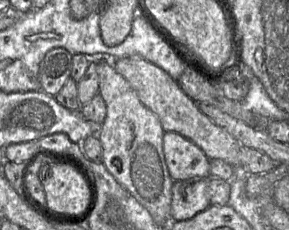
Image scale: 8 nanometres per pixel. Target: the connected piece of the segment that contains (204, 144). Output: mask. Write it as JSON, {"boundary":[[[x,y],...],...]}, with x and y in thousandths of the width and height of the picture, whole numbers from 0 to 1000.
{"boundary":[[[484,243],[405,257],[391,287],[450,365],[488,452],[540,504],[567,574],[623,587],[682,635],[723,691],[758,691],[813,726],[830,722],[827,661],[841,635],[792,578],[737,539],[685,470],[685,452],[644,417],[612,352],[547,287]]]}

